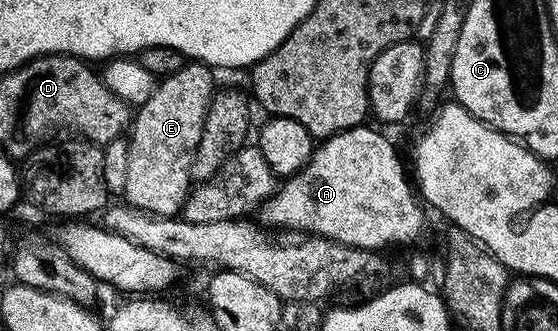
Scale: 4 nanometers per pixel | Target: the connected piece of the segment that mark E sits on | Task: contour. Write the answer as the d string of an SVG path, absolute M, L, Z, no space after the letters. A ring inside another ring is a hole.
M197 62L183 63L180 70L176 70L170 76L161 77L155 83L154 92L137 109L133 117L134 129L131 130L130 136L128 132L130 158L124 200L131 208L139 208L154 216L178 216L185 209L192 191L190 167L196 158L197 147L200 146L201 132L204 130L211 101L215 99L215 91L213 71L207 65Z

